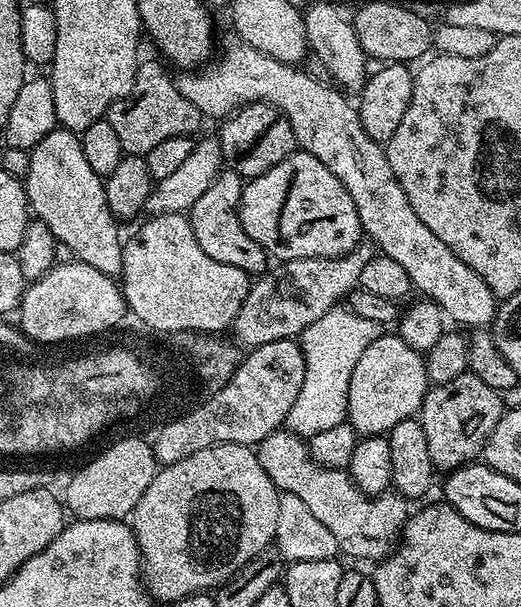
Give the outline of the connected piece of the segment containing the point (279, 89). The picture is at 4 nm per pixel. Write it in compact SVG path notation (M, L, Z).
M235 34L229 36L224 49L221 52L219 49L218 55L211 63L199 70L181 71L175 77L178 94L194 102L194 106L204 118L208 116L227 118L240 108L245 108L247 104L274 106L290 122L297 145L314 158L318 158L318 162L322 162L322 166L326 166L330 174L334 174L334 178L338 178L338 182L346 186L350 198L354 198L363 235L372 241L383 255L389 256L406 270L411 287L416 292L420 291L421 297L434 301L444 311L445 317L451 323L452 320L456 323L453 325L469 324L469 329L472 330L479 329L481 325L491 325L496 316L498 298L482 283L478 274L474 274L474 270L470 270L470 266L466 266L466 262L462 262L462 258L458 258L458 254L454 254L454 250L450 250L450 246L446 246L446 242L442 242L442 238L438 238L438 234L434 234L434 230L430 230L430 226L426 226L426 222L418 218L418 214L414 214L414 206L410 206L402 186L398 186L394 178L394 170L390 170L385 147L379 141L371 139L370 134L366 134L357 105L353 101L351 104L344 97L347 95L337 90L331 83L323 84L322 81L315 80L310 73L303 72L303 67L278 62L278 58L270 58L270 54L262 54L262 50L254 50L254 46L250 46L239 36Z

